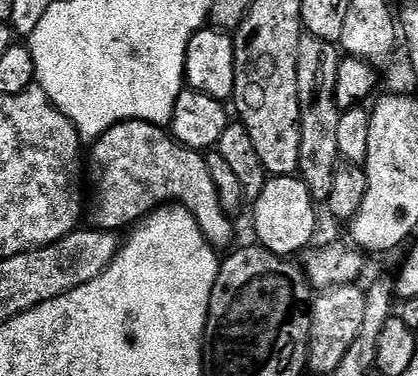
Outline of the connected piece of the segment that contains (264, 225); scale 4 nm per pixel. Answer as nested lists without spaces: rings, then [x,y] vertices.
[[[271,176],[259,190],[259,199],[255,202],[255,234],[258,245],[280,256],[295,256],[298,250],[306,251],[312,245],[311,237],[315,234],[315,205],[311,189],[299,176]]]

